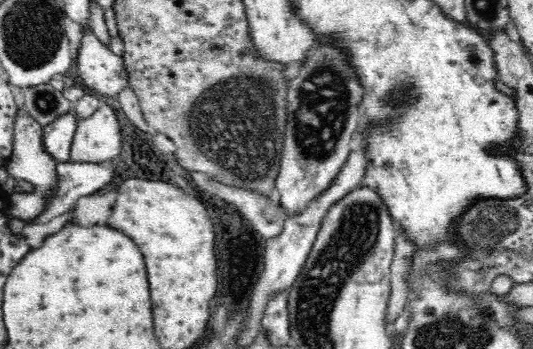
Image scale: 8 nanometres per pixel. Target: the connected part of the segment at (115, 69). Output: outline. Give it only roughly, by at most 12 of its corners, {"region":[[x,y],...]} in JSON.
{"region":[[89,29],[77,55],[81,83],[118,101],[130,88],[124,59]]}

